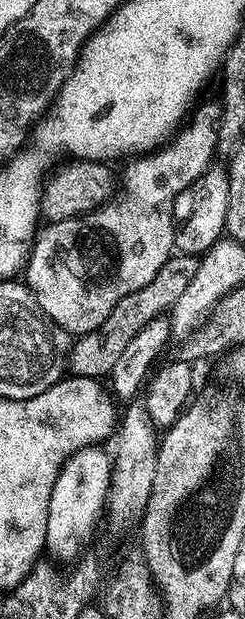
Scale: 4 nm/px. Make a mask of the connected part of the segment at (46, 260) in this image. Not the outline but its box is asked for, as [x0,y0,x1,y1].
[25,103,221,338]

